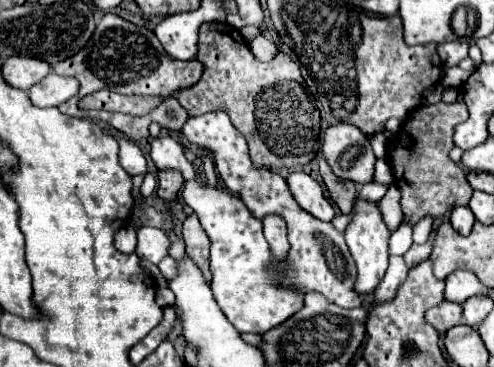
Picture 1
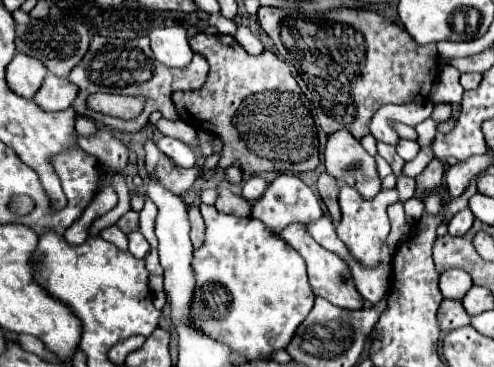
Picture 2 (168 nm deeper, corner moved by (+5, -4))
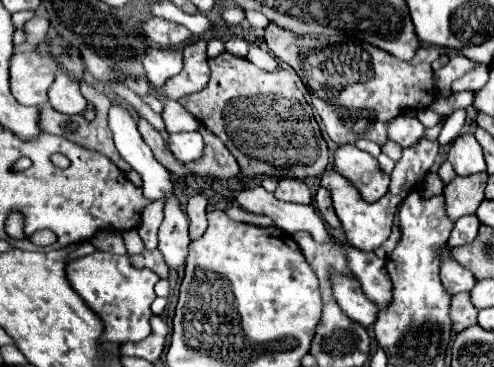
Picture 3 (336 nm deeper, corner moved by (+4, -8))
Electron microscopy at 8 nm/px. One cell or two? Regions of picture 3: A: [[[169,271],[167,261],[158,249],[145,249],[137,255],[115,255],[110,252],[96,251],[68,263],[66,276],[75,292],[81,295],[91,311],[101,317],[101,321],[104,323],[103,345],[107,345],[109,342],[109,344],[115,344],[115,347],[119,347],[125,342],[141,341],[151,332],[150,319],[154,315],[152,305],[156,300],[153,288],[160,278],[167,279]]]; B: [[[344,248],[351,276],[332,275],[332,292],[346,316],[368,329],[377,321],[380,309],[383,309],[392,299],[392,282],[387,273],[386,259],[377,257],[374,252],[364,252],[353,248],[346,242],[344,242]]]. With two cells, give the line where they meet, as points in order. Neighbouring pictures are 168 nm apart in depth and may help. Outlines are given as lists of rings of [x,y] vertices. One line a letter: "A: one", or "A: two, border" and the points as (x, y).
A: two, border (128, 255), (128, 262), (132, 266), (146, 267), (160, 277)
B: two, border (351, 276), (357, 280), (362, 292), (380, 308)

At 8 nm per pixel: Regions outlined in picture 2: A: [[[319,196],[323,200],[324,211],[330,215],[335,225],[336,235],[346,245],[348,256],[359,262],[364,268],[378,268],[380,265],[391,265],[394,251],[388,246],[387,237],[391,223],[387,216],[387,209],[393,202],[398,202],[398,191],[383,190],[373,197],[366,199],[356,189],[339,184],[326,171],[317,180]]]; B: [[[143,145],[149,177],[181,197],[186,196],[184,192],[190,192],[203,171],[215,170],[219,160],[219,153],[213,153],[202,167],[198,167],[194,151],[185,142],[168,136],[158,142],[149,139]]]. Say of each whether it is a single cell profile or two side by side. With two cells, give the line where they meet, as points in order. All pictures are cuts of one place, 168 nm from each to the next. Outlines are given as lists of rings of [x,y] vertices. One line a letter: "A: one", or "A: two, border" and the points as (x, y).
A: two, border (340, 184), (337, 195), (340, 219), (336, 225)
B: two, border (155, 142), (155, 146), (176, 164), (187, 167), (194, 165)

